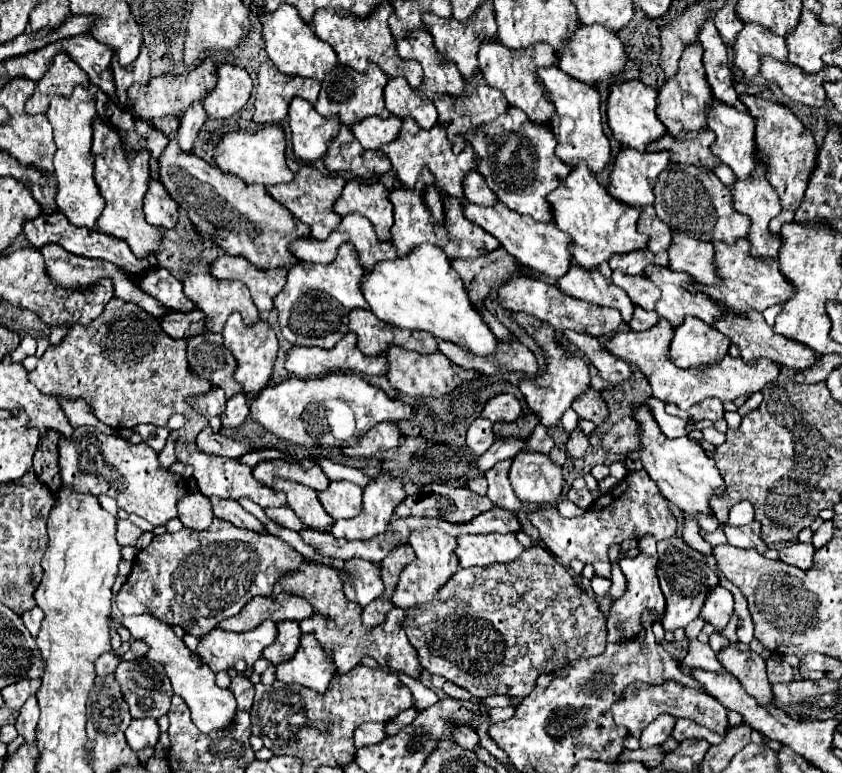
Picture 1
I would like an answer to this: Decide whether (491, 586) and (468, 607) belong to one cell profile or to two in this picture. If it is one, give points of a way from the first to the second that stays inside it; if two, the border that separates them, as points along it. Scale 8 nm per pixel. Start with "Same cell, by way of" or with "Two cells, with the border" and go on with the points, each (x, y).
Same cell, by way of (477, 597), (471, 611)

